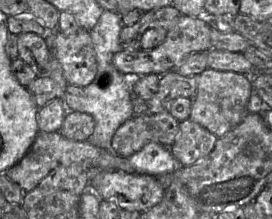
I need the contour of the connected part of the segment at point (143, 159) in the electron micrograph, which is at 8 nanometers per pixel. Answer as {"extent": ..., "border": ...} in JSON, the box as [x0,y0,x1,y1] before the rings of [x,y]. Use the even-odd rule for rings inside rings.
{"extent":[127,142,183,177],"border":[[[150,142],[140,151],[127,159],[129,165],[137,174],[149,174],[157,177],[172,173],[183,167],[172,155],[168,147]]]}

